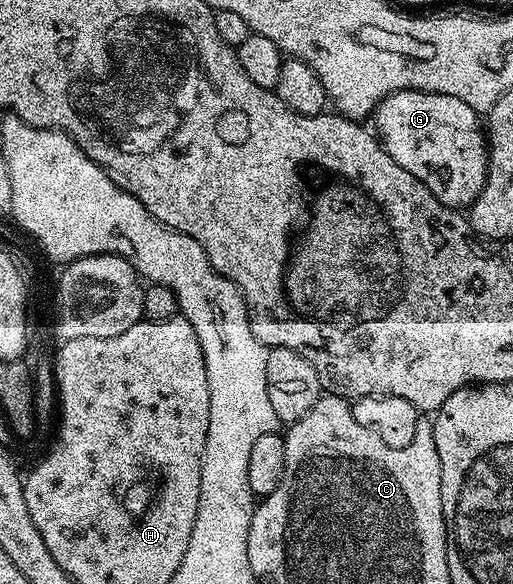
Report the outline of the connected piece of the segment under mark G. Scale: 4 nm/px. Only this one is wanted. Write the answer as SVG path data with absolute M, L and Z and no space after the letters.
M402 90L390 94L377 106L375 120L375 135L390 158L394 158L394 162L398 162L402 170L410 170L410 174L414 174L418 182L426 185L430 194L438 198L438 202L442 202L447 208L464 210L476 201L488 173L488 142L481 117L470 106L466 106L466 102L450 98L450 94Z

